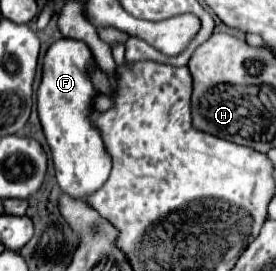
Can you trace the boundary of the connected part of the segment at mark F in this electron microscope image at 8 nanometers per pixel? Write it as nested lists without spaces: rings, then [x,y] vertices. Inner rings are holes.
[[[66,38],[56,40],[44,56],[42,82],[36,94],[38,116],[48,146],[52,148],[58,184],[62,192],[72,198],[84,198],[86,194],[98,190],[106,182],[112,168],[112,158],[104,148],[100,132],[88,120],[92,100],[96,96],[96,90],[86,74],[88,62],[92,62],[92,52],[84,42]]]

